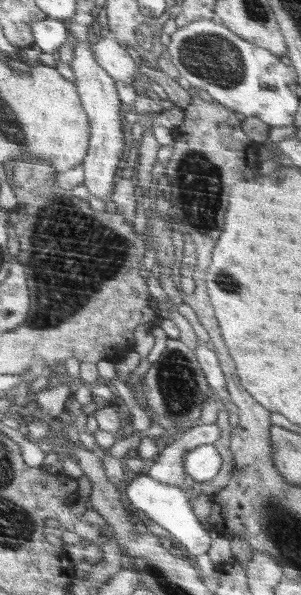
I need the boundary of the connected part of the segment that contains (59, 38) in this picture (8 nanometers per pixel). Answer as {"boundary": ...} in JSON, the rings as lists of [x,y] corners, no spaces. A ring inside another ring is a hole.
{"boundary":[[[48,17],[31,22],[32,36],[36,46],[43,52],[56,54],[60,46],[70,39],[65,21]]]}

